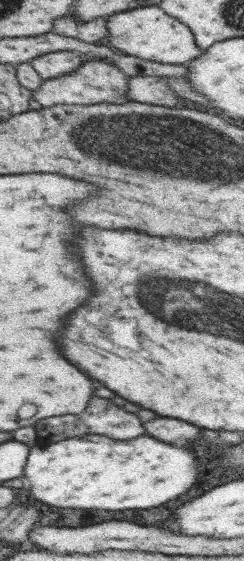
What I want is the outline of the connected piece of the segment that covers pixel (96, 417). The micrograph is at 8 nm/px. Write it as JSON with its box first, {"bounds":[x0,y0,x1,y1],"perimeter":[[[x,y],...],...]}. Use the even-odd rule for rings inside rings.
{"bounds":[33,397,141,445],"perimeter":[[[91,397],[87,401],[87,407],[77,415],[61,415],[61,417],[41,419],[33,427],[35,427],[37,437],[35,445],[49,445],[49,443],[79,437],[85,435],[85,433],[105,435],[105,437],[111,437],[111,439],[131,439],[131,437],[141,435],[141,423],[133,413],[125,413],[123,409],[115,407],[111,401],[101,399],[101,397]]]}

